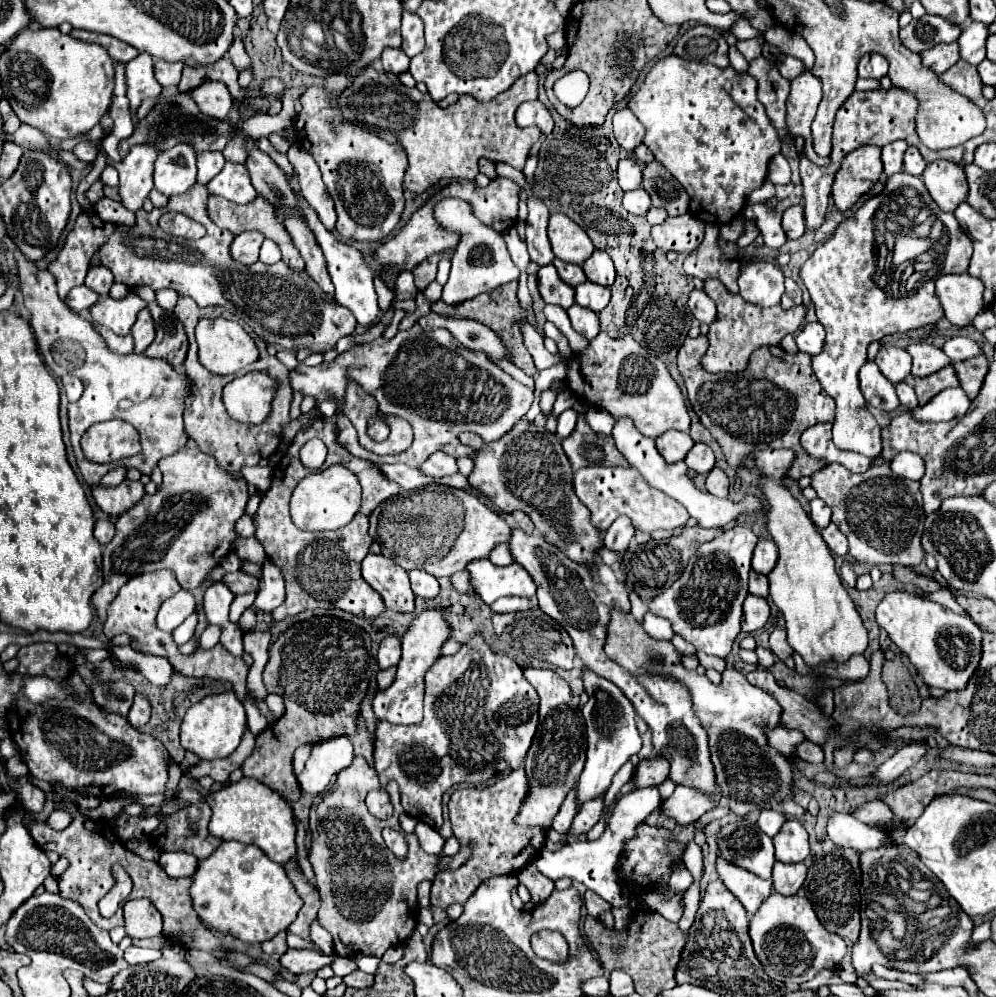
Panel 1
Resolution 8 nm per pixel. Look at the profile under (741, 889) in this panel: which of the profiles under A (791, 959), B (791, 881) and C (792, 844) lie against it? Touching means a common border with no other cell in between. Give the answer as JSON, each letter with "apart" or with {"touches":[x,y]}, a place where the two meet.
{"A":{"touches":[761,904]},"B":{"touches":[772,884]},"C":"apart"}

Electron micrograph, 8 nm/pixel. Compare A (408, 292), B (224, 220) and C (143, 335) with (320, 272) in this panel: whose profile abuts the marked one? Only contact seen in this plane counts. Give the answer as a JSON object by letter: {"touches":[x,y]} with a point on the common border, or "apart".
{"A":"apart","B":{"touches":[294,244]},"C":"apart"}

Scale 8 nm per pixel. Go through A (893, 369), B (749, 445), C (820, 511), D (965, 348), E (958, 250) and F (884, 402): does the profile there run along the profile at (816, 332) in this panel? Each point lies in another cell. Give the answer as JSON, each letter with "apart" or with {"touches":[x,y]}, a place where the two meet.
{"A":"apart","B":{"touches":[806,352]},"C":"apart","D":"apart","E":{"touches":[824,338]},"F":"apart"}

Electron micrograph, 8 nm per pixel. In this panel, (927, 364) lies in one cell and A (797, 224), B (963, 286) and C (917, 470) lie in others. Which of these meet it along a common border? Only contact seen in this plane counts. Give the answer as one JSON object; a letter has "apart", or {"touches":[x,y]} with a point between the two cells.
{"A":"apart","B":"apart","C":"apart"}

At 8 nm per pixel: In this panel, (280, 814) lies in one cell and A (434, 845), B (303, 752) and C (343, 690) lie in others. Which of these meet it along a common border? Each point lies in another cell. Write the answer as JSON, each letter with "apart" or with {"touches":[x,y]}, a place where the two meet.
{"A":"apart","B":"apart","C":{"touches":[269,787]}}

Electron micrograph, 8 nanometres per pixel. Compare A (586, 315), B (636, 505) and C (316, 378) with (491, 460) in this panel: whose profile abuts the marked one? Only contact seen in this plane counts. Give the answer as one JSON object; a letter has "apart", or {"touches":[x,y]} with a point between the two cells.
{"A":"apart","B":{"touches":[582,503]},"C":{"touches":[499,439]}}

